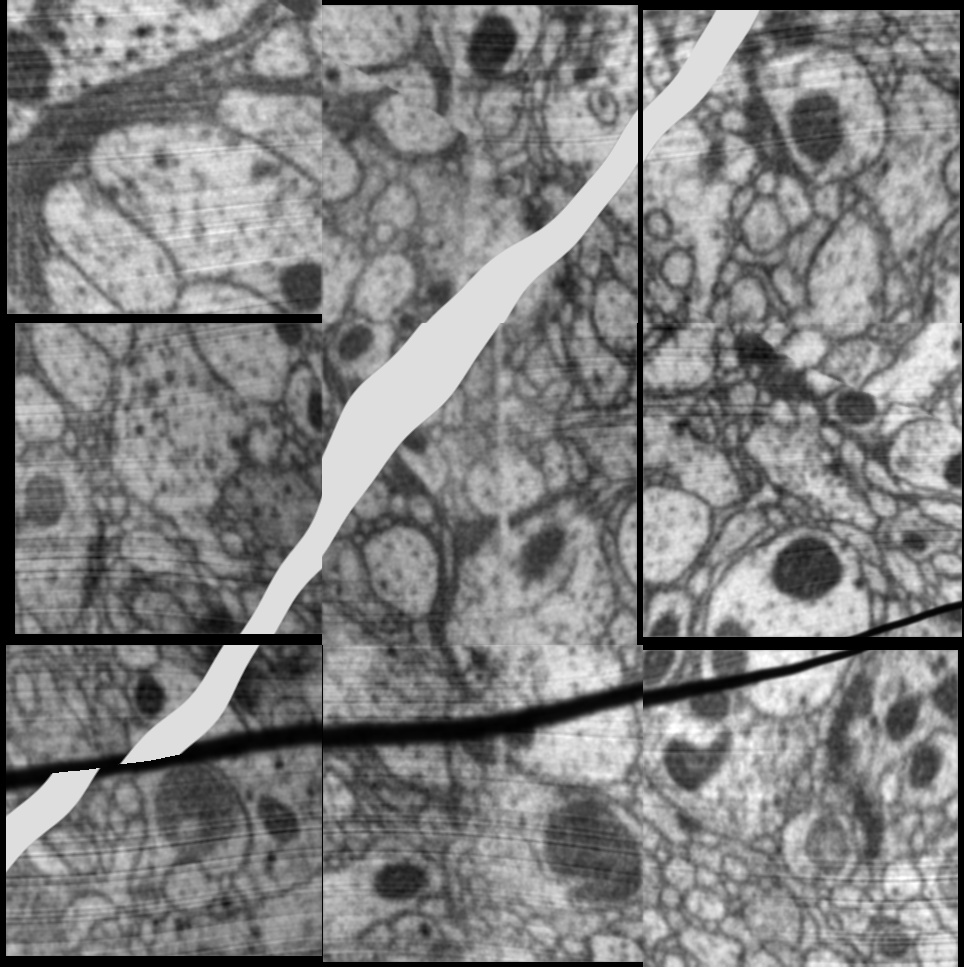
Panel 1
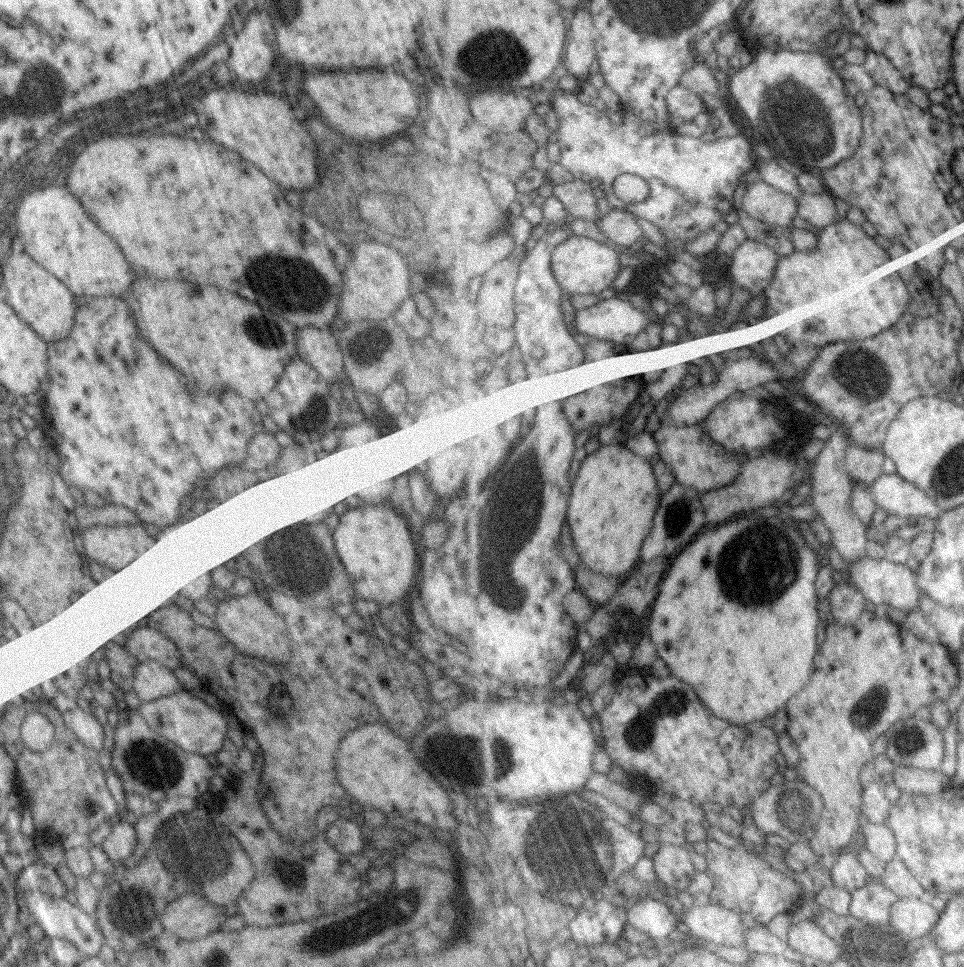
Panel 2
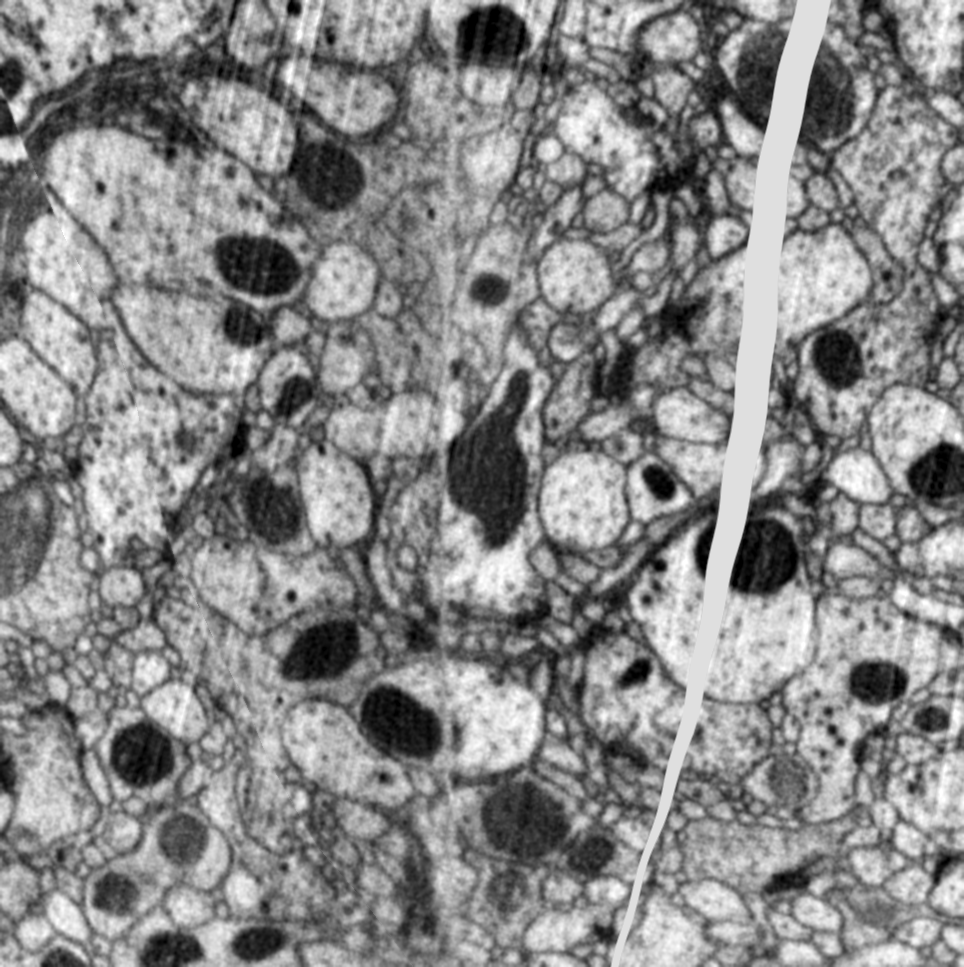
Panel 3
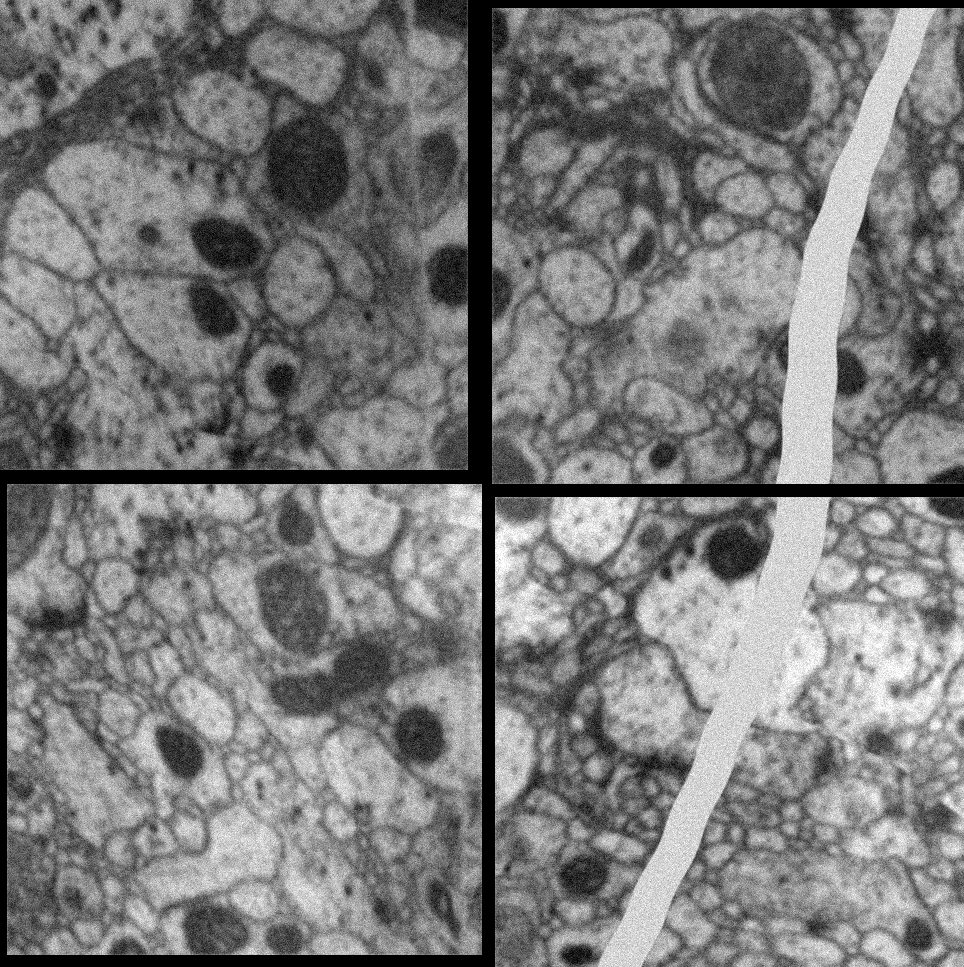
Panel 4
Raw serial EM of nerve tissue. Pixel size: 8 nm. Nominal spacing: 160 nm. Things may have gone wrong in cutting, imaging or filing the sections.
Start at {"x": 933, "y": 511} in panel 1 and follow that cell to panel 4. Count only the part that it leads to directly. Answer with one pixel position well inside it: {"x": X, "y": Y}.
{"x": 857, "y": 475}

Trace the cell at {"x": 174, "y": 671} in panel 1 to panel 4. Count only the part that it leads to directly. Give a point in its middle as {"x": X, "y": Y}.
{"x": 192, "y": 700}

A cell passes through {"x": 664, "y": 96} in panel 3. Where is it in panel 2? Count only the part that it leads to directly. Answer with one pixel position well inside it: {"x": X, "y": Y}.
{"x": 684, "y": 104}

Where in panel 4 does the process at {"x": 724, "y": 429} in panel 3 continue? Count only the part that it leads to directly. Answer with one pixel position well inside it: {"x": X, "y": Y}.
{"x": 669, "y": 410}

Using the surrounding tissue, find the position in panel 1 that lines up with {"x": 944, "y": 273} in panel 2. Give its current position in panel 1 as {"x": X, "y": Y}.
{"x": 908, "y": 303}

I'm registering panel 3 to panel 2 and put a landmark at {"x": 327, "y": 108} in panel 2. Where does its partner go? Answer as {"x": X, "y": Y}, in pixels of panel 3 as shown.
{"x": 325, "y": 108}

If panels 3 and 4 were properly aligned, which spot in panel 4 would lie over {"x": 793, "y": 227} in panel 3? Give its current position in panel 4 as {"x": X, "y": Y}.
{"x": 752, "y": 226}

